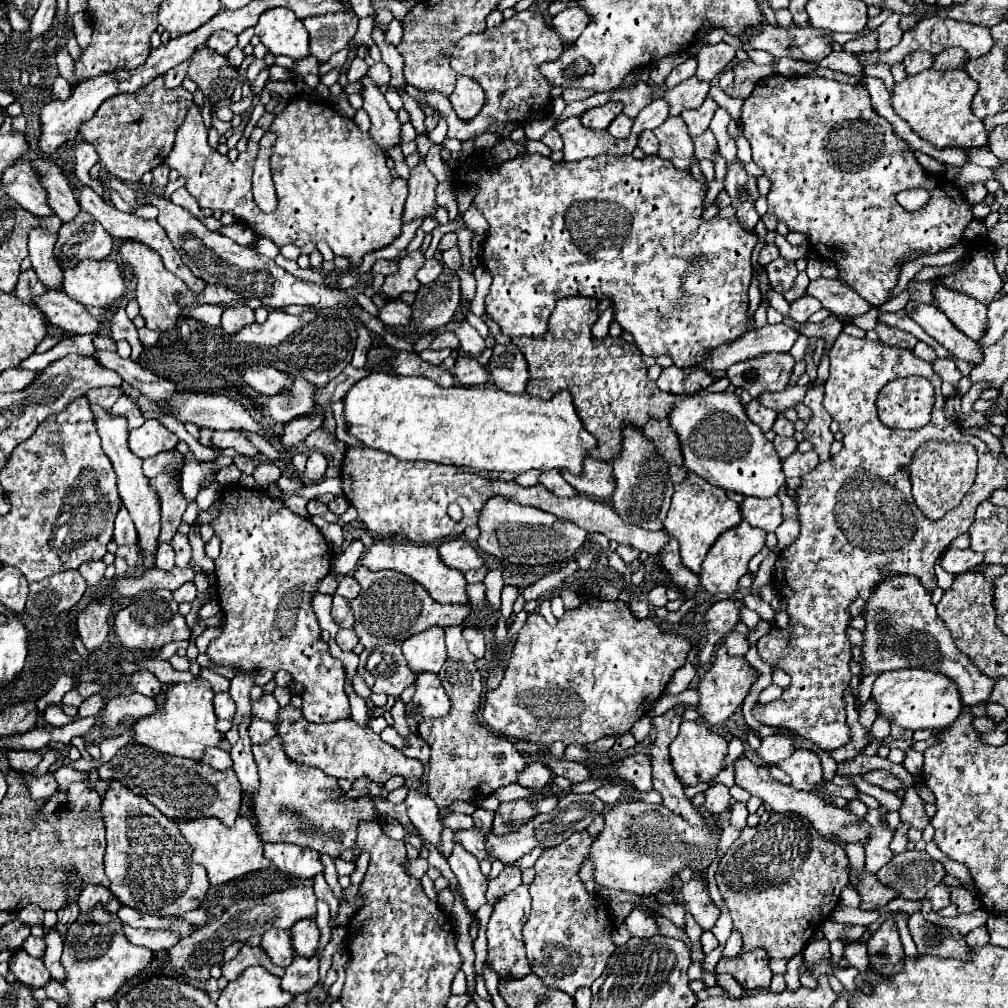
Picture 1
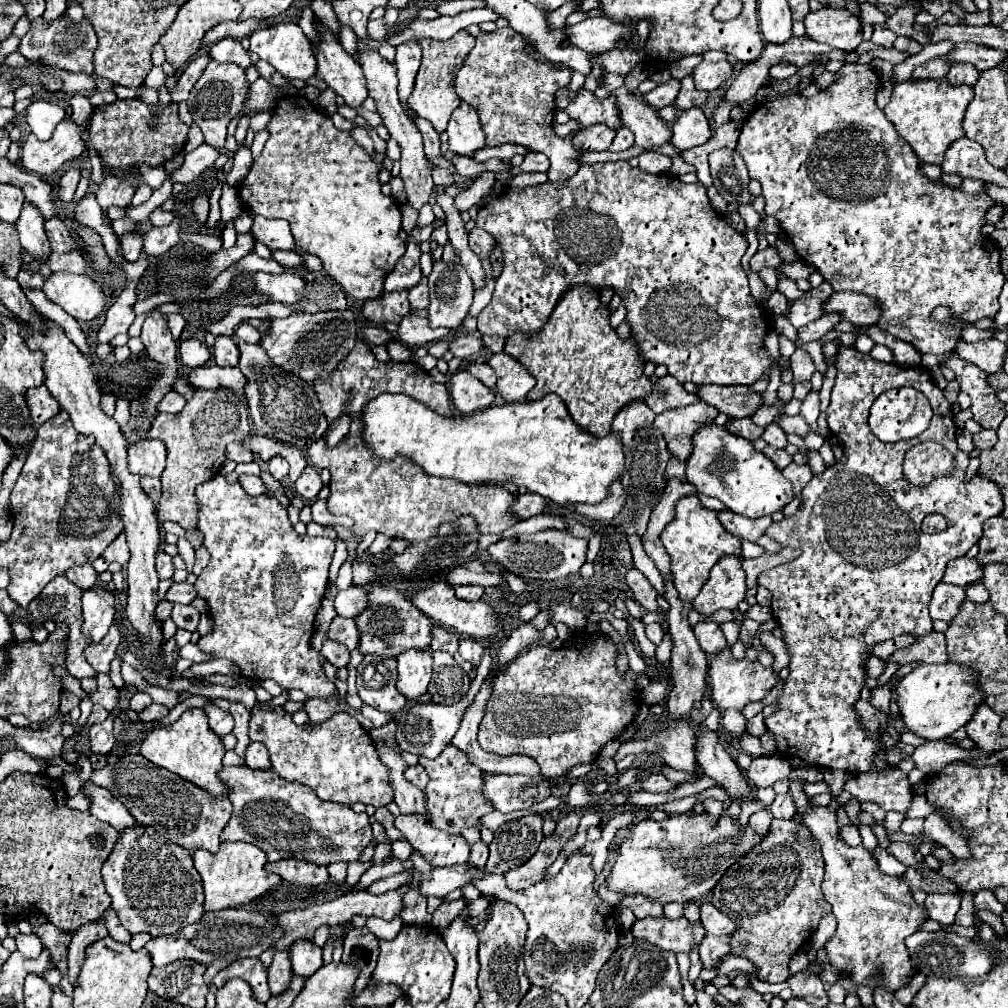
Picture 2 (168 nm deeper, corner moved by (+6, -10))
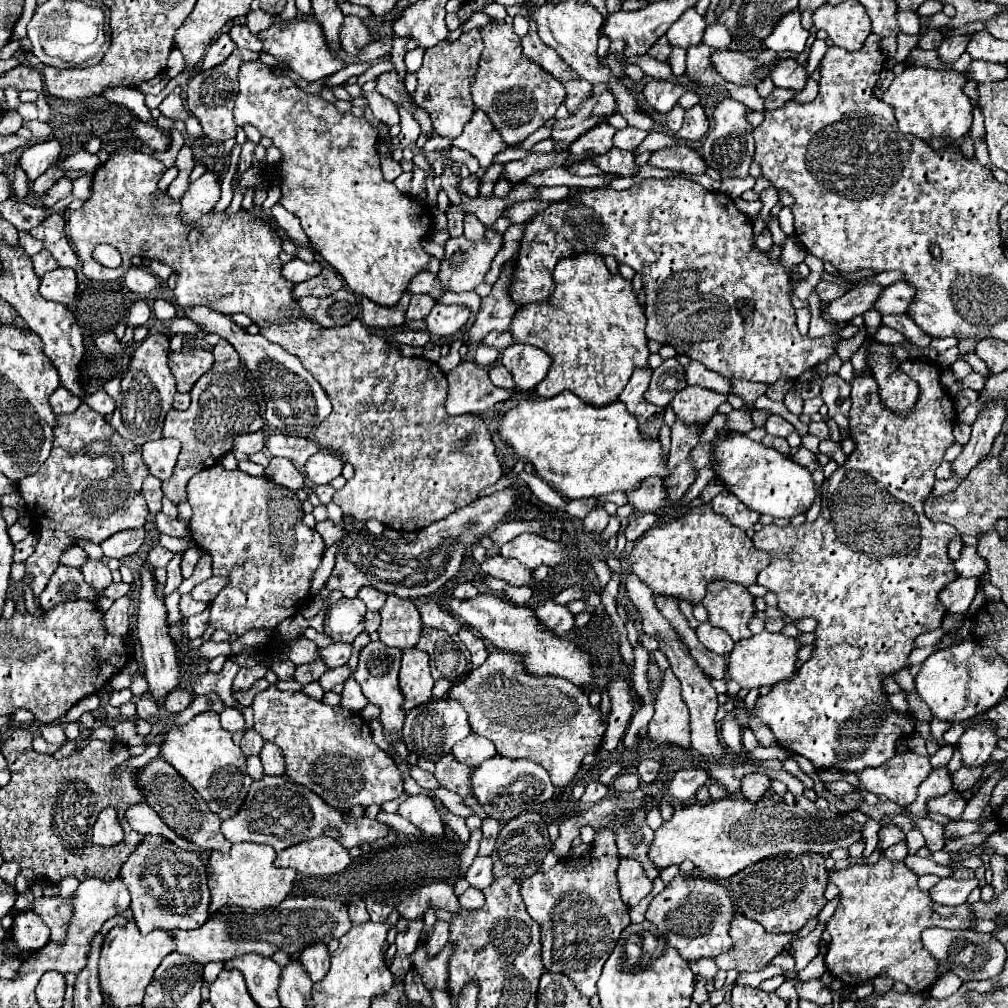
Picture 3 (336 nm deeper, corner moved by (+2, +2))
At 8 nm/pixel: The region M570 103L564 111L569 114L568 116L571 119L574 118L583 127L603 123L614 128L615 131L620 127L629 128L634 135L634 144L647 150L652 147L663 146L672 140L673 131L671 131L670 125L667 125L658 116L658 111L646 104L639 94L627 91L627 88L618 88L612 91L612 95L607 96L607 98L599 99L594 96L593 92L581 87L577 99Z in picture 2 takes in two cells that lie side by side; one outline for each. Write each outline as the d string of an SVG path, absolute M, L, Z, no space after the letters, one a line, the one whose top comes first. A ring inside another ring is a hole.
M581 87L577 99L570 103L564 111L569 114L568 116L571 119L574 118L583 127L598 123L607 124L607 126L614 128L615 131L622 127L615 95L599 99L594 96L593 92Z
M622 87L612 91L612 95L615 95L617 99L622 127L629 128L629 130L633 132L635 145L649 150L652 147L663 146L671 142L673 131L671 131L670 125L667 125L667 123L658 116L658 111L649 106L649 104L646 104L639 94L629 92L627 88Z

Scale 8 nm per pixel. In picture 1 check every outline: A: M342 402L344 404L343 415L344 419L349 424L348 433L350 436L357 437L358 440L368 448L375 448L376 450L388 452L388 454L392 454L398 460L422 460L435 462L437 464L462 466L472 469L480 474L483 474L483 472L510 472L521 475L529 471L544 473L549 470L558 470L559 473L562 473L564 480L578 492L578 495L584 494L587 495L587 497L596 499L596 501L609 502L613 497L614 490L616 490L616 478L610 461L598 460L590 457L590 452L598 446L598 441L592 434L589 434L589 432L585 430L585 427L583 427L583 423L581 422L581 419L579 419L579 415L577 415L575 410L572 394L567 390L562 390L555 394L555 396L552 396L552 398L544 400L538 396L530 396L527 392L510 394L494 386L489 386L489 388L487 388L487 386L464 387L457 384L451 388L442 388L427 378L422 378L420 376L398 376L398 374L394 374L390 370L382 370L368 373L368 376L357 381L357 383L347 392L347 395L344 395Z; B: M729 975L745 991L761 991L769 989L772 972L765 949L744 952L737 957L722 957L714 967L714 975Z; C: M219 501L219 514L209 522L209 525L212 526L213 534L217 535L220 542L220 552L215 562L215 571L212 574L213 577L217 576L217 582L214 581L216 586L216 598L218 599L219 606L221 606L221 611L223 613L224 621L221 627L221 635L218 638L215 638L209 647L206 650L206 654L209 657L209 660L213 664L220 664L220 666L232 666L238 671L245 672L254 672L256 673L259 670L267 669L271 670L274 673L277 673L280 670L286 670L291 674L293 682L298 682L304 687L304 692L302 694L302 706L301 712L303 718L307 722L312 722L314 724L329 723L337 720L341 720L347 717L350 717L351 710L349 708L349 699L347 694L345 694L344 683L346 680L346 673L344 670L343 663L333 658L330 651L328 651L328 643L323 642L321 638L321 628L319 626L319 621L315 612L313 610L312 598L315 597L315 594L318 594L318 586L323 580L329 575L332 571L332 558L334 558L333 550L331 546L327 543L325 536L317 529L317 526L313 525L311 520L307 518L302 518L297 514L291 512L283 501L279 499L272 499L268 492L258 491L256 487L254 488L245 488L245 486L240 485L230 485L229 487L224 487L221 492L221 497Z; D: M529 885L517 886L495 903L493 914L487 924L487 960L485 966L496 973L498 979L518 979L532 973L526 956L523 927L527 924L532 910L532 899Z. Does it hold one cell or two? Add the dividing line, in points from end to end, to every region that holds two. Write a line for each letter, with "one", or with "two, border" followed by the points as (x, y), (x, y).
A: two, border (589, 457), (583, 461), (581, 475), (575, 476), (567, 469), (564, 469), (562, 472)
B: one
C: one
D: one

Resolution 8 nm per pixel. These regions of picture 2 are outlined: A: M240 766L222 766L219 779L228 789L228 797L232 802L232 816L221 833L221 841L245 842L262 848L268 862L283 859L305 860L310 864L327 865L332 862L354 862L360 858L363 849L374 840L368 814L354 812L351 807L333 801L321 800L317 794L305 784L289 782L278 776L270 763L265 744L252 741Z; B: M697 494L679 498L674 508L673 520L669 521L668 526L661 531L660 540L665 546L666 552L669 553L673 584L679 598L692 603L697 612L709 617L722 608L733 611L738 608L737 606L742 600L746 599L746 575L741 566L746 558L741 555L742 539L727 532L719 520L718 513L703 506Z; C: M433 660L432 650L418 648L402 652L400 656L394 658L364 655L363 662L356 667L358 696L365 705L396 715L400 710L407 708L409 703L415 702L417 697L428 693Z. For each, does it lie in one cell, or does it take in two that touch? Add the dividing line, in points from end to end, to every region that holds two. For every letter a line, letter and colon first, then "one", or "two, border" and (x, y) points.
A: two, border (244, 764), (256, 768), (271, 767)
B: two, border (740, 555), (733, 553), (722, 555), (710, 568), (708, 578), (702, 584), (692, 602)
C: two, border (396, 657), (396, 689), (409, 702)

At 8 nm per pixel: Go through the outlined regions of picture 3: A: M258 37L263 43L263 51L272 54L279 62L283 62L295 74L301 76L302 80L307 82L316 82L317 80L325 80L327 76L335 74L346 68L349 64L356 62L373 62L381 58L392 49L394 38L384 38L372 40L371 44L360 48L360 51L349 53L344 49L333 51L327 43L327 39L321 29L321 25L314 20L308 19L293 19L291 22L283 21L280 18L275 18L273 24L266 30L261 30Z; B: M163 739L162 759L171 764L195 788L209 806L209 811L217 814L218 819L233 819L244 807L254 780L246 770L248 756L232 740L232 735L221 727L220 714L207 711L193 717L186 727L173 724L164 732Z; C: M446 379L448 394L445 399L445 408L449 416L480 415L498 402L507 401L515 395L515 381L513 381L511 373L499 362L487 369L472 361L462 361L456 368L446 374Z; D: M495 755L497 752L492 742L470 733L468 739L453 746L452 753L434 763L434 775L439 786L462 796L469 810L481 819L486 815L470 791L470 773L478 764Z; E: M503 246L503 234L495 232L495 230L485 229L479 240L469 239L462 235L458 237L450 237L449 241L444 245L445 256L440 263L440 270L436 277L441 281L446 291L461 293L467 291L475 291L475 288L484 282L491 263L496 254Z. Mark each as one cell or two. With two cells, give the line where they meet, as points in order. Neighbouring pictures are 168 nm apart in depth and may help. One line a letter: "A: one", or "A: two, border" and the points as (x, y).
A: one
B: one
C: two, border (488, 369), (490, 381), (494, 385), (514, 390)
D: two, border (452, 753), (455, 759), (465, 763), (471, 769)
E: one

